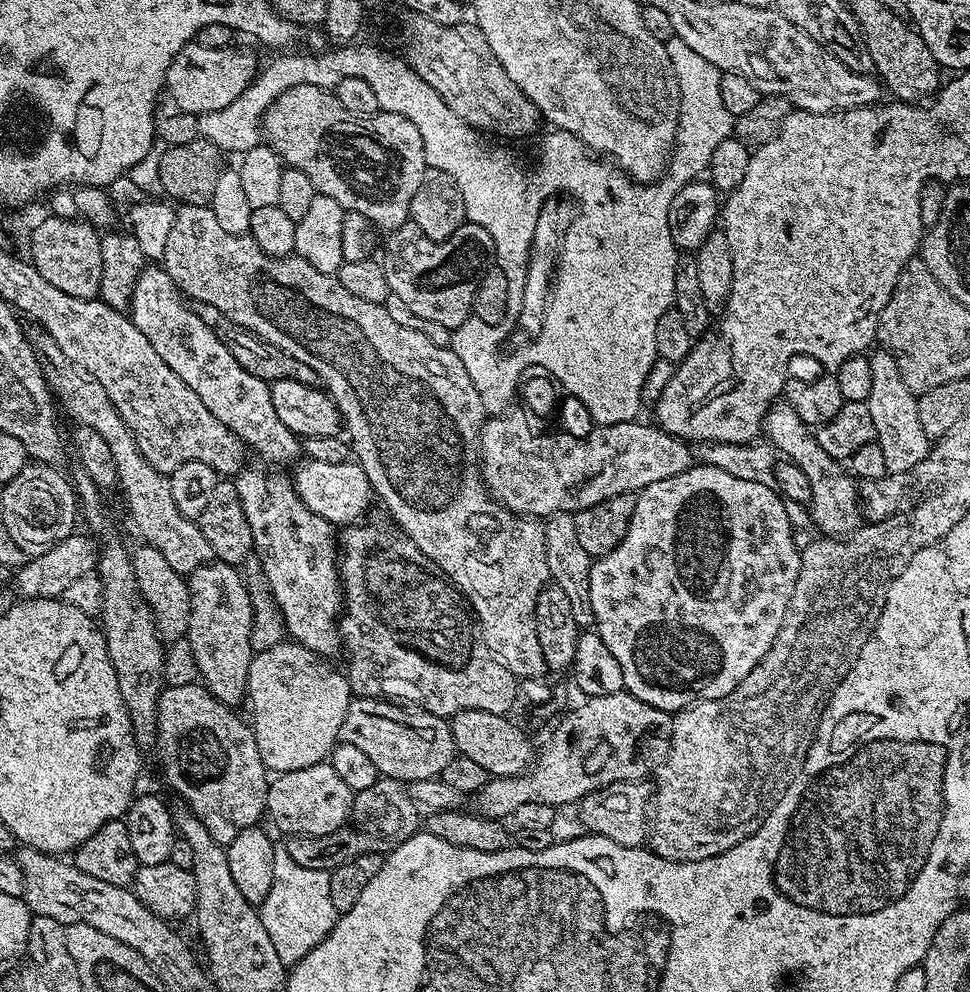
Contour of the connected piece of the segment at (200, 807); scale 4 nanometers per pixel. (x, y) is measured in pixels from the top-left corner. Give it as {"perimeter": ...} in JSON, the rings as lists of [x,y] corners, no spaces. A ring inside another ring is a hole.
{"perimeter":[[[203,683],[165,687],[158,698],[158,726],[154,753],[160,759],[164,780],[177,792],[179,799],[194,810],[194,814],[214,834],[218,843],[227,846],[242,834],[242,830],[257,827],[268,806],[270,772],[265,768],[255,746],[255,734],[247,723],[235,716],[229,705],[210,694]]]}

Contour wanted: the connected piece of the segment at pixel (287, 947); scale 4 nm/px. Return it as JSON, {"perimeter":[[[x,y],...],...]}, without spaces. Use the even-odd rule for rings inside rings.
{"perimeter":[[[282,844],[276,845],[273,885],[258,911],[285,968],[296,965],[314,946],[321,944],[339,920],[340,913],[330,899],[330,876],[329,872],[299,865]]]}

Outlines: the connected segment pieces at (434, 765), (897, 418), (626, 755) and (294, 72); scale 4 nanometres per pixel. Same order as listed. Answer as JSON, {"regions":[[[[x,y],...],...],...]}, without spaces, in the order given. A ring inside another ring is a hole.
{"regions":[[[[353,698],[342,721],[339,743],[363,750],[381,777],[401,782],[439,776],[446,762],[458,754],[452,729],[445,717],[388,698]]],[[[877,349],[869,355],[871,369],[871,389],[866,401],[876,434],[875,443],[882,448],[889,473],[908,474],[926,458],[930,447],[930,438],[918,421],[918,398],[910,391],[898,371],[893,356],[884,349]]],[[[626,690],[605,696],[590,696],[583,702],[585,704],[578,705],[576,709],[573,707],[567,714],[559,717],[560,725],[549,734],[544,749],[541,752],[539,749],[527,772],[520,776],[491,777],[486,786],[482,786],[482,790],[474,794],[474,808],[479,815],[488,816],[491,820],[512,818],[515,817],[518,806],[526,806],[526,802],[542,802],[551,808],[561,808],[564,804],[576,804],[586,794],[597,792],[599,788],[611,784],[627,780],[643,781],[644,775],[653,771],[654,765],[665,751],[668,737],[672,734],[672,716],[669,713],[634,698]]],[[[316,52],[289,53],[288,58],[278,58],[257,73],[250,86],[222,110],[204,112],[198,117],[198,133],[223,153],[243,154],[261,141],[260,123],[267,110],[286,90],[296,85],[314,85],[324,88],[324,76],[312,76],[316,72]]]]}

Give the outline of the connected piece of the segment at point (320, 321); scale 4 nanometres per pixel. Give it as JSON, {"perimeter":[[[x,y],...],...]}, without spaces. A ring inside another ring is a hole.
{"perimeter":[[[180,204],[175,209],[174,224],[167,235],[167,243],[162,266],[170,274],[170,278],[180,287],[180,291],[192,302],[206,302],[206,306],[214,306],[222,310],[222,314],[231,324],[236,324],[248,332],[259,336],[261,340],[278,346],[278,350],[286,350],[286,354],[294,354],[298,362],[306,362],[310,370],[318,374],[320,384],[326,389],[336,409],[340,411],[340,418],[343,427],[348,428],[347,439],[351,443],[351,451],[354,453],[355,463],[366,474],[373,493],[388,507],[390,515],[396,519],[395,527],[403,535],[414,542],[426,558],[430,558],[439,568],[448,575],[449,580],[464,593],[468,607],[478,625],[480,637],[486,642],[490,654],[510,674],[514,674],[521,681],[536,680],[540,675],[548,672],[548,667],[542,654],[542,642],[538,642],[538,630],[536,629],[536,607],[538,606],[538,594],[543,588],[549,587],[550,577],[548,574],[548,563],[546,562],[546,542],[544,541],[544,525],[539,519],[519,516],[517,512],[511,512],[503,508],[498,501],[492,499],[484,487],[482,475],[482,449],[480,447],[480,427],[484,425],[486,413],[482,406],[482,398],[478,398],[478,390],[474,390],[474,382],[470,382],[470,374],[466,374],[466,366],[454,354],[451,347],[443,348],[434,346],[430,338],[418,334],[418,330],[410,330],[406,326],[398,326],[394,318],[385,310],[383,304],[365,302],[362,298],[354,298],[338,282],[335,276],[322,274],[322,270],[314,270],[310,262],[306,262],[298,255],[290,256],[267,256],[254,242],[254,238],[247,234],[229,234],[222,230],[221,224],[215,218],[210,207],[203,204]]]}

